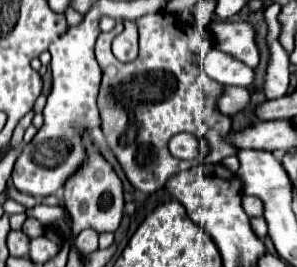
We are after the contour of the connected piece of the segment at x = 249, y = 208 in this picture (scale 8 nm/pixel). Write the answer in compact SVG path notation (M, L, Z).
M244 196L244 198L242 198L242 208L244 208L244 212L246 212L250 218L264 214L264 204L262 204L262 200L258 200L258 198L254 198L254 196Z

